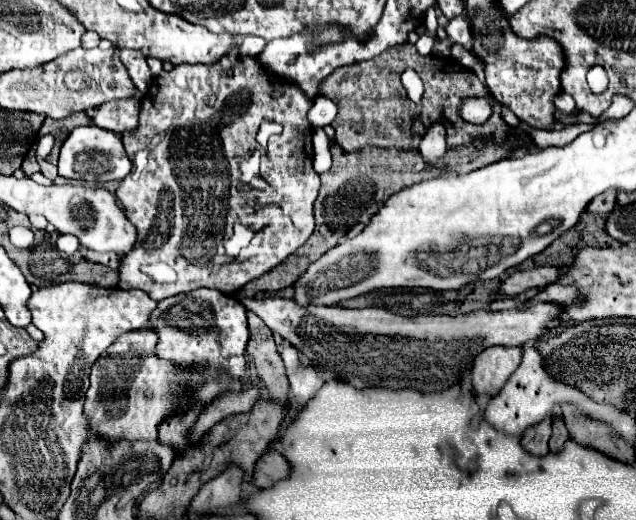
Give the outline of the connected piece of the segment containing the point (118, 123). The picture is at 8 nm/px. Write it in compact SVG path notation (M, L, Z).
M135 98L111 100L111 102L105 102L103 106L99 106L97 114L91 120L99 128L113 130L113 132L121 134L121 132L133 130L137 126L139 108L141 108L141 102Z

